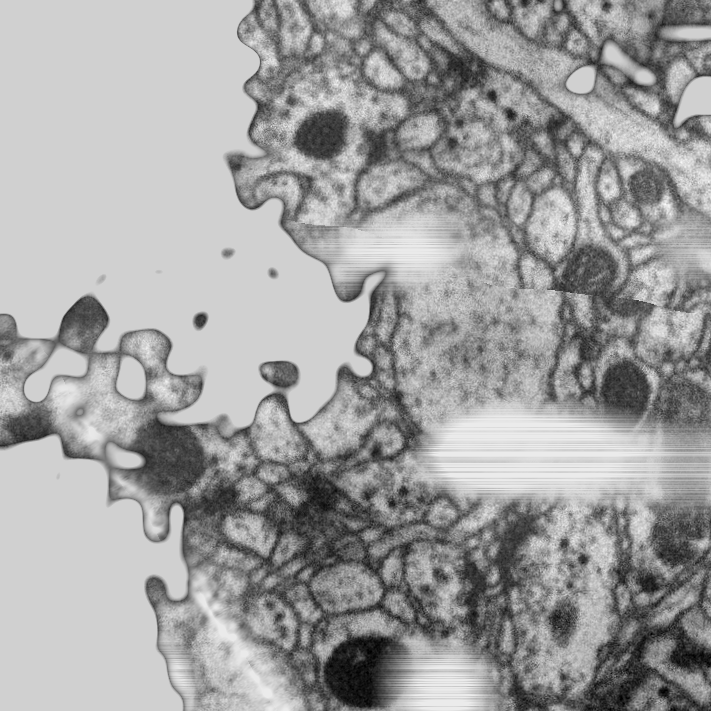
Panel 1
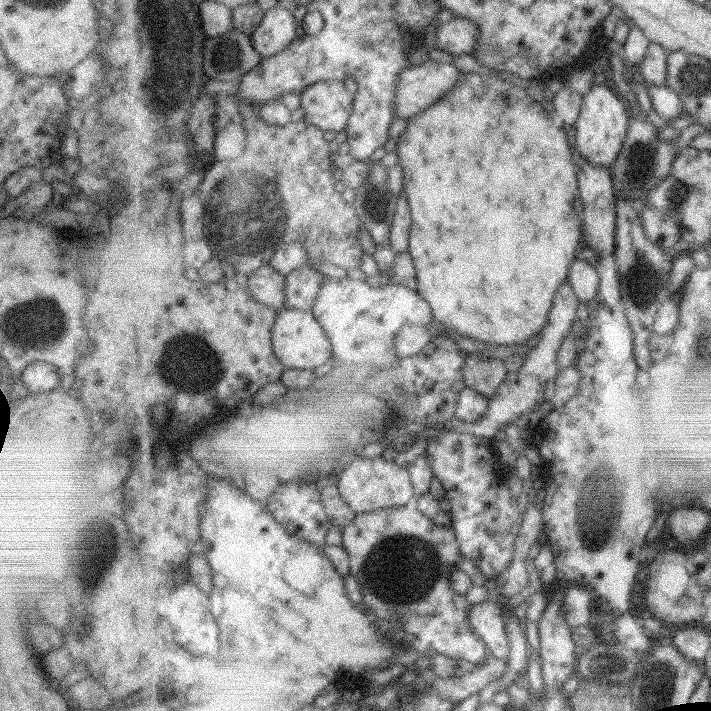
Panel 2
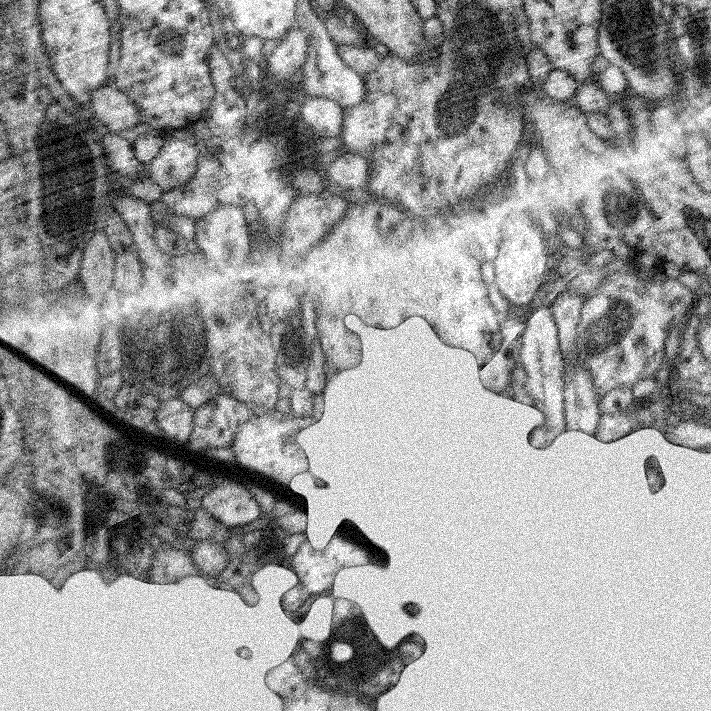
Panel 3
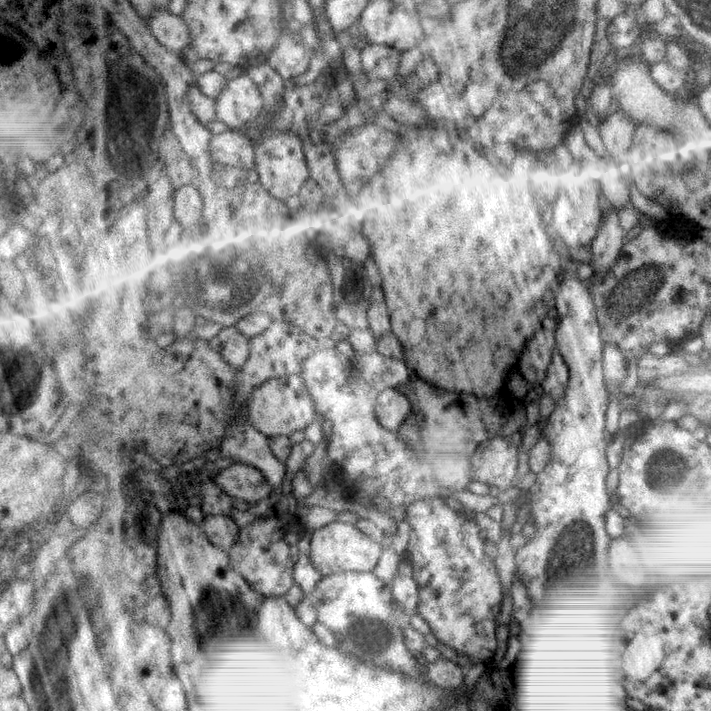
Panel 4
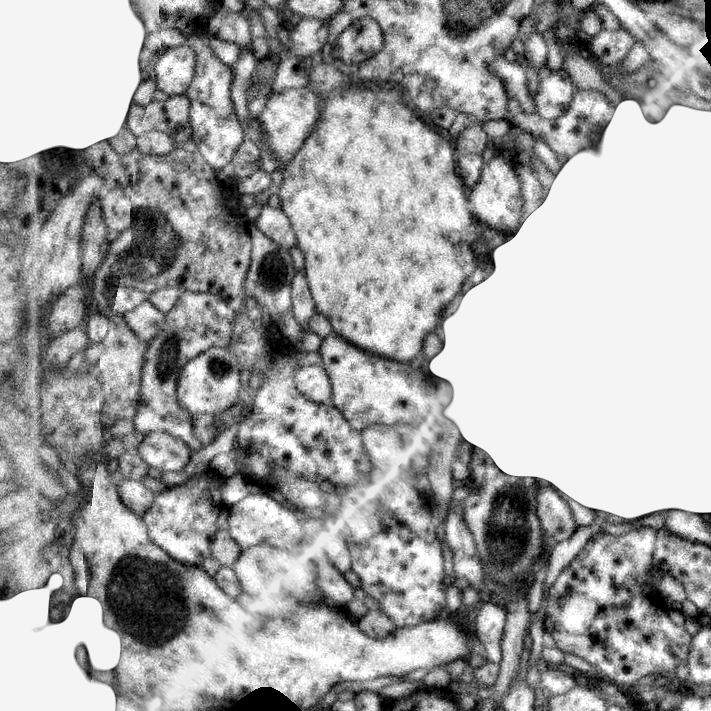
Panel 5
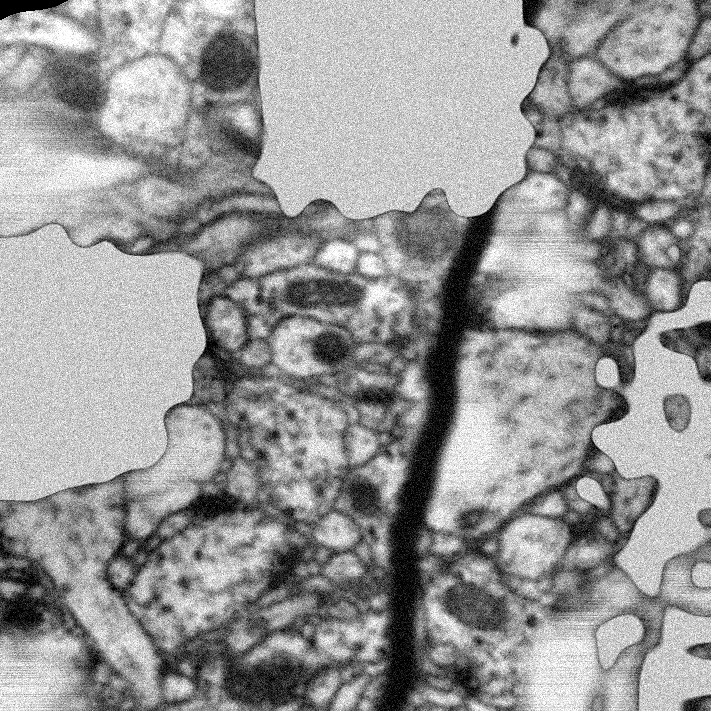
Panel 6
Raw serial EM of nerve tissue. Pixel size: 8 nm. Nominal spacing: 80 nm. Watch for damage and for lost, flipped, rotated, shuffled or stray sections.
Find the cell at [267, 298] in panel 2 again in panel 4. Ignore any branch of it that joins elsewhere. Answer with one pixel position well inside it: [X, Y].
[231, 344]

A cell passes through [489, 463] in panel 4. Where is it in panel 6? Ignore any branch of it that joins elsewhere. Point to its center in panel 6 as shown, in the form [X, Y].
[344, 568]

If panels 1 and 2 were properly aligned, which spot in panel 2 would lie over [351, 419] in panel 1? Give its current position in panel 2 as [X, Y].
[372, 316]

